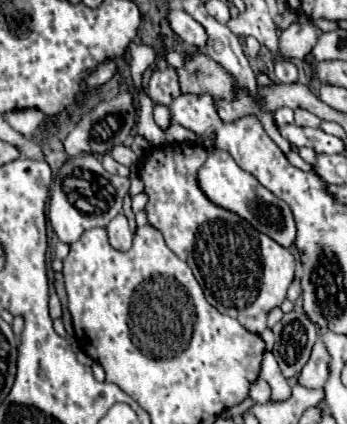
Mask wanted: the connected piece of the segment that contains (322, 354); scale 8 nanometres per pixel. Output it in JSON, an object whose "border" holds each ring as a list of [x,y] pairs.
{"border":[[[318,340],[314,344],[310,360],[298,374],[298,384],[302,384],[304,388],[322,388],[328,378],[328,360],[330,356],[326,352],[326,346],[322,344],[322,340]]]}

